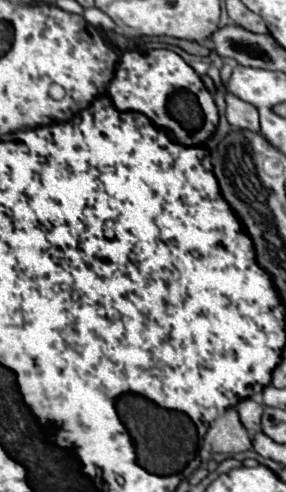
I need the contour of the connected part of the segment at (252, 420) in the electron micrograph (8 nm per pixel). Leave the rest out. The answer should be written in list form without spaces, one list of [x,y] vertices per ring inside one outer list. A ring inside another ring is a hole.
[[[244,398],[238,404],[238,414],[246,430],[258,432],[260,430],[260,418],[262,418],[262,406],[254,402],[252,398]]]

